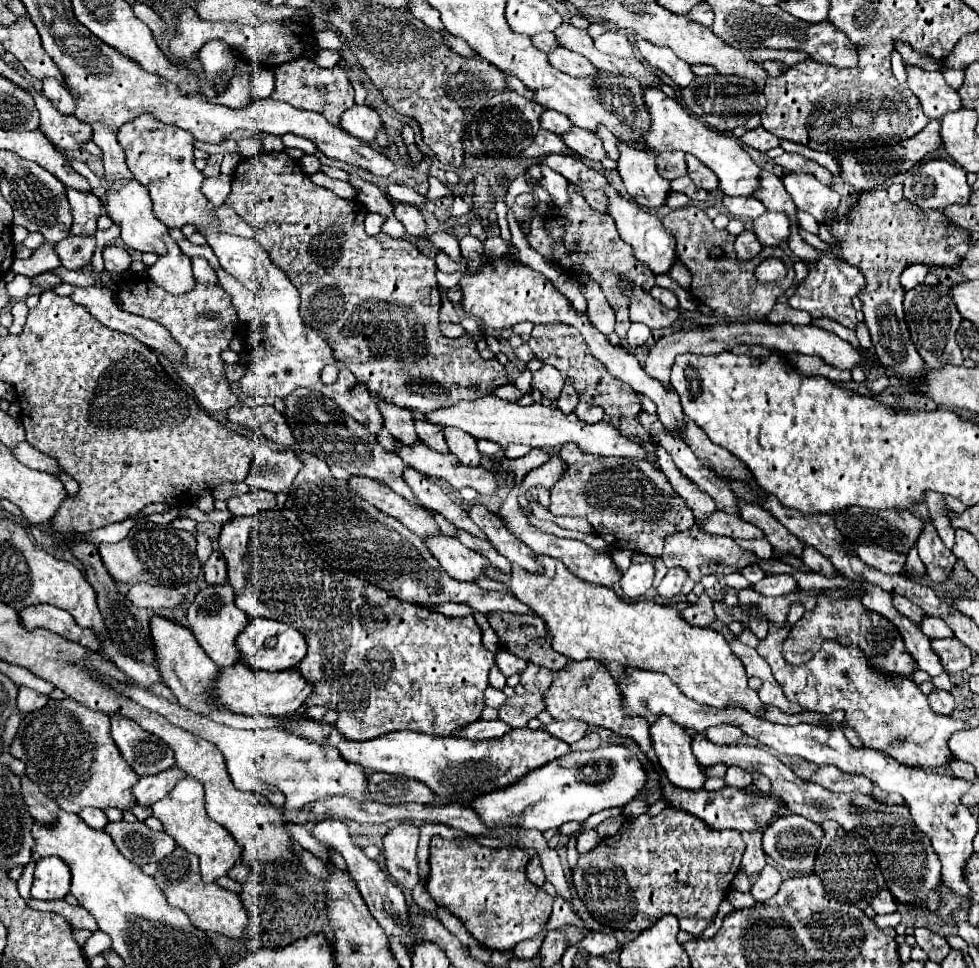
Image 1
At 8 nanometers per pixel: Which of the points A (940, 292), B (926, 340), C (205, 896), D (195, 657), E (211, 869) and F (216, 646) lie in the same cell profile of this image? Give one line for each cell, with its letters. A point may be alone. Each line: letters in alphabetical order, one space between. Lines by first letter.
A B
C
D
E
F

